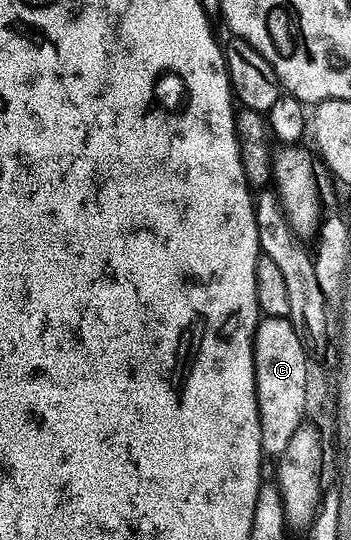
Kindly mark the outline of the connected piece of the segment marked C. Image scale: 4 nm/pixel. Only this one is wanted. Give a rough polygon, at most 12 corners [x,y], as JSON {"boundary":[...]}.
{"boundary":[[288,316],[256,326],[256,401],[272,458],[305,419],[308,356]]}

